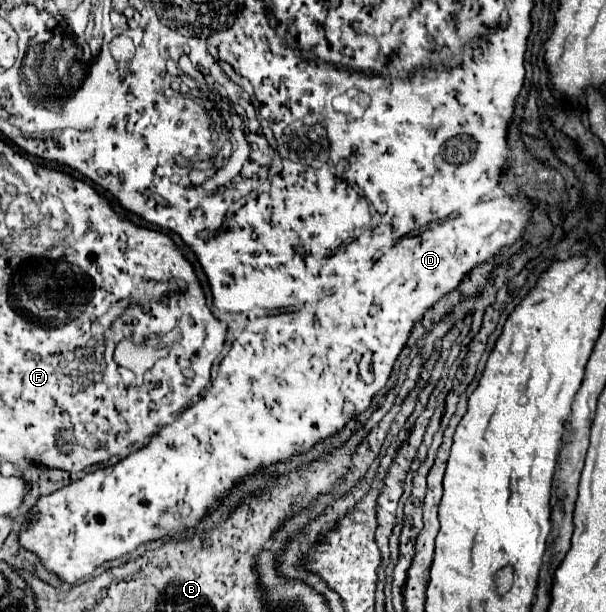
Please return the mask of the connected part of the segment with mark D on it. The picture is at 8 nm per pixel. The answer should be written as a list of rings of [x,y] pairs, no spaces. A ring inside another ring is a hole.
[[[514,193],[514,195],[504,195],[504,197],[496,197],[488,203],[482,203],[476,207],[476,203],[456,213],[452,213],[456,217],[452,219],[446,219],[434,227],[428,227],[426,231],[414,235],[414,237],[406,237],[402,239],[398,245],[394,245],[386,255],[382,255],[374,267],[368,271],[368,275],[364,279],[358,279],[352,287],[344,289],[344,291],[338,291],[338,293],[332,293],[324,299],[320,299],[318,303],[310,305],[310,307],[304,307],[304,309],[298,309],[294,313],[278,313],[278,315],[266,315],[266,317],[258,317],[254,319],[252,323],[246,325],[246,329],[242,331],[242,335],[232,343],[232,349],[228,351],[228,355],[220,361],[220,367],[218,367],[218,375],[216,379],[212,381],[210,389],[204,393],[204,397],[194,403],[192,407],[188,407],[178,419],[174,419],[174,423],[168,423],[166,427],[162,427],[162,431],[158,431],[146,447],[138,449],[138,451],[132,451],[128,457],[124,457],[122,461],[118,461],[116,465],[112,467],[106,467],[106,469],[98,469],[98,471],[92,471],[88,475],[84,475],[84,479],[76,479],[72,481],[70,485],[62,487],[62,489],[56,489],[48,495],[42,495],[34,509],[30,509],[32,513],[32,523],[22,529],[18,533],[18,543],[22,549],[26,551],[32,551],[34,555],[38,555],[42,567],[50,573],[54,573],[62,583],[70,583],[74,585],[76,581],[88,577],[94,573],[96,567],[100,567],[104,561],[112,561],[112,559],[120,559],[124,557],[126,553],[130,551],[136,551],[140,543],[146,543],[146,541],[154,541],[154,539],[162,539],[162,537],[172,537],[172,535],[178,535],[180,531],[184,529],[190,529],[190,527],[196,527],[196,523],[200,519],[206,517],[206,511],[208,509],[214,509],[218,507],[220,499],[224,497],[224,493],[228,493],[234,483],[246,475],[250,475],[252,471],[260,469],[260,467],[272,467],[274,463],[282,461],[282,459],[288,459],[290,455],[296,455],[296,453],[302,453],[302,451],[308,451],[312,449],[318,441],[338,433],[346,421],[350,421],[352,417],[356,417],[358,413],[366,411],[372,397],[386,385],[388,377],[390,377],[390,371],[392,371],[392,365],[396,361],[396,357],[400,355],[400,351],[404,349],[406,345],[406,339],[410,335],[410,329],[412,325],[424,315],[424,311],[436,303],[442,295],[450,293],[452,289],[456,289],[456,285],[462,281],[462,277],[466,273],[470,273],[478,263],[490,259],[492,255],[496,255],[502,247],[508,247],[512,243],[516,243],[518,239],[522,239],[524,231],[526,231],[526,223],[532,215],[532,201],[524,195],[524,193]],[[364,351],[372,351],[372,375],[374,375],[374,381],[370,385],[362,383],[360,377],[358,377],[358,361],[362,357]]]

